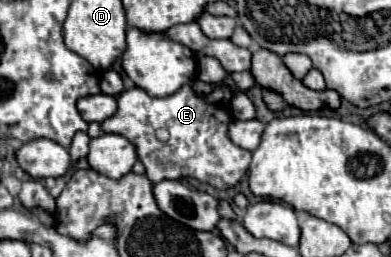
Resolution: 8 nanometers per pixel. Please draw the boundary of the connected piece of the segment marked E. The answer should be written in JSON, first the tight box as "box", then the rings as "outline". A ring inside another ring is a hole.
{"box":[101,84,251,190],"outline":[[[189,84],[179,88],[175,94],[167,98],[155,98],[149,96],[145,90],[131,88],[131,90],[123,90],[123,94],[119,94],[115,100],[117,100],[117,112],[107,120],[103,120],[101,128],[103,132],[125,136],[135,144],[137,156],[145,164],[151,182],[161,182],[165,178],[173,178],[173,180],[197,178],[201,182],[225,190],[235,186],[247,172],[251,162],[251,152],[235,146],[227,138],[227,126],[233,118],[231,110],[217,104],[209,106],[205,98],[195,94]],[[157,128],[169,130],[171,136],[167,142],[155,140]],[[207,135],[209,140],[213,135],[213,142],[207,142],[207,146],[213,150],[206,150],[199,145],[202,144],[199,140]]]}

